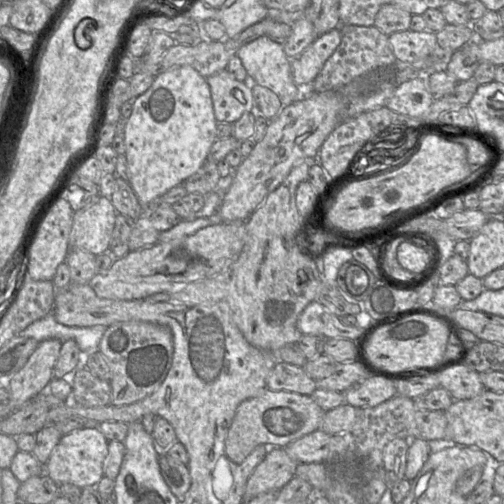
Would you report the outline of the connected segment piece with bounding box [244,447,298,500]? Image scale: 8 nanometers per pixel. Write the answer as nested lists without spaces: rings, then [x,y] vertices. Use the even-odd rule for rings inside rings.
[[[284,447],[271,449],[248,478],[244,500],[269,491],[278,491],[295,477],[297,465],[287,455]]]

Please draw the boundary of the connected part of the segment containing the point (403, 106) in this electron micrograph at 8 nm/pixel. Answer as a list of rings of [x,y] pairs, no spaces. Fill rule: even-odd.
[[[417,77],[400,84],[385,107],[409,117],[421,117],[433,101],[427,77]]]

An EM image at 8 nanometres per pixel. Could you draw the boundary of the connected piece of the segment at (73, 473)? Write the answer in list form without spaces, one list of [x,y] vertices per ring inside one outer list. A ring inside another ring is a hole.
[[[96,426],[72,430],[62,435],[53,448],[44,464],[44,473],[58,485],[70,483],[81,489],[96,485],[103,477],[103,462],[107,451],[108,440]]]

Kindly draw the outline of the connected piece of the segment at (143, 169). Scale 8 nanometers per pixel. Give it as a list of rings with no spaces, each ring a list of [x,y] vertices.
[[[180,66],[159,74],[151,87],[134,100],[124,128],[125,157],[128,182],[144,209],[203,166],[217,140],[217,125],[207,80],[191,66]]]

